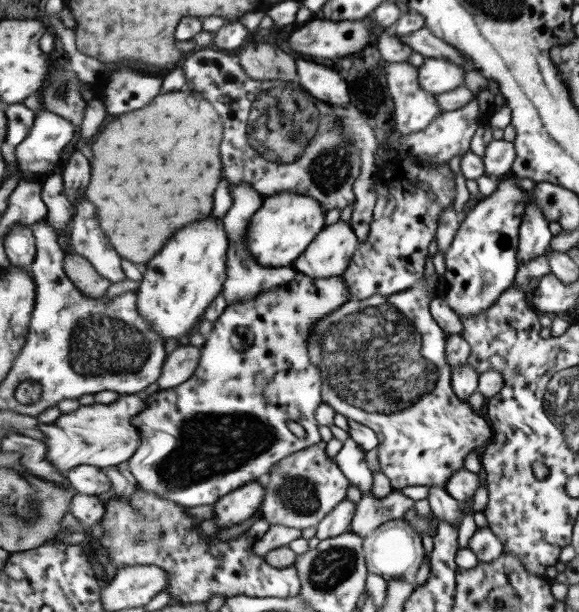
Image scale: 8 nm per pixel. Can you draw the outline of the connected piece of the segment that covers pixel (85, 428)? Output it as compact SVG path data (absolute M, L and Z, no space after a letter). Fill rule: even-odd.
M144 394L119 395L118 399L109 404L92 406L82 405L76 412L60 416L54 424L40 423L37 429L45 434L45 443L48 447L48 459L50 463L62 474L68 474L70 470L81 465L98 466L104 470L117 466L121 462L128 462L136 454L136 449L141 445L141 434L133 425L133 418L137 417L147 405L147 396Z

